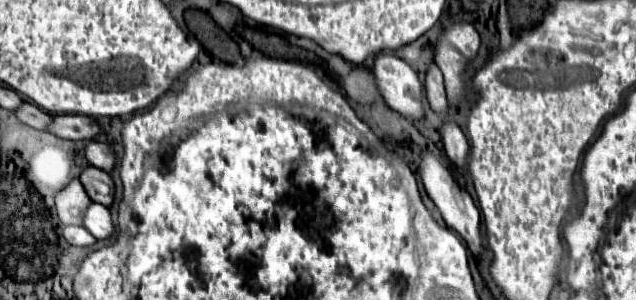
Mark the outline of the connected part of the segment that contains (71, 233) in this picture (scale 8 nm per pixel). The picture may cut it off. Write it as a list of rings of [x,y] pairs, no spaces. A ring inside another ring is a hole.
[[[64,225],[62,235],[64,235],[64,239],[66,239],[70,245],[90,247],[90,245],[96,243],[96,239],[94,239],[82,225]]]

